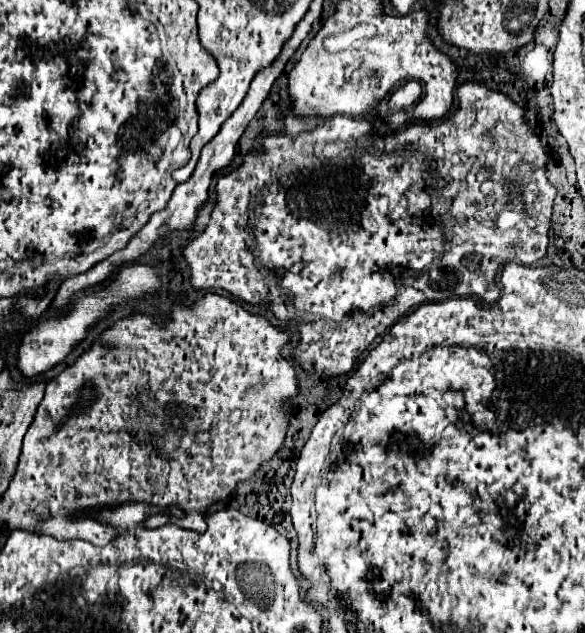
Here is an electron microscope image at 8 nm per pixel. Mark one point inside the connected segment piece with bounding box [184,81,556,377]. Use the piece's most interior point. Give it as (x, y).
(390, 201)

